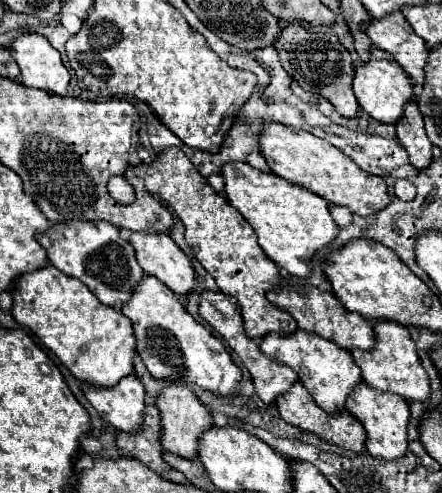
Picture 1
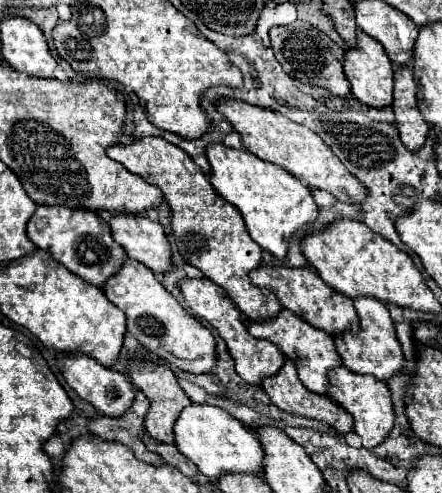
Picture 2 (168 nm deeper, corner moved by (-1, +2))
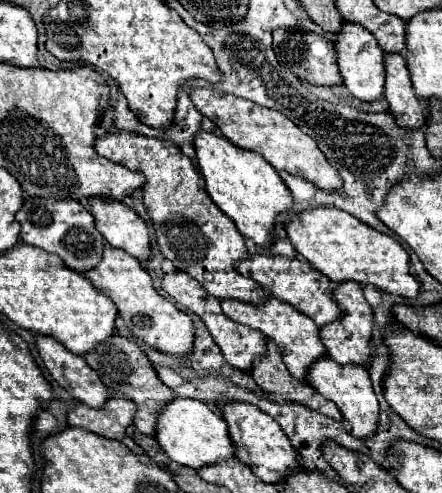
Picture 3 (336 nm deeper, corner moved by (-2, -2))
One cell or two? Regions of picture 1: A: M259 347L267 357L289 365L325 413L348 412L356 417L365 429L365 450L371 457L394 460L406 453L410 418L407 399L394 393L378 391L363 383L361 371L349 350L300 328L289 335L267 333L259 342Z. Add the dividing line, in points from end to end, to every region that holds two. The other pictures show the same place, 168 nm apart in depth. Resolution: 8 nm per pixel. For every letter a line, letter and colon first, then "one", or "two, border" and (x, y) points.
A: two, border (362, 382), (357, 384), (345, 397), (344, 406), (346, 411)

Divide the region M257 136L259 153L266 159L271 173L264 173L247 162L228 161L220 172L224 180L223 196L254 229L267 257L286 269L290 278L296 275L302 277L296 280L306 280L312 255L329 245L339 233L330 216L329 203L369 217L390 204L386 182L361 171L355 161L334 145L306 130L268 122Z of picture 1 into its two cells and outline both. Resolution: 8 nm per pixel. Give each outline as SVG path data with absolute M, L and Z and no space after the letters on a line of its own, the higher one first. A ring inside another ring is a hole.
M274 122L264 123L264 128L257 136L259 153L266 159L270 172L305 187L323 197L327 203L347 207L351 213L361 217L374 215L390 204L386 182L381 177L369 176L369 173L361 171L355 161L325 139L306 130Z
M228 161L221 166L220 175L224 180L223 196L226 196L230 205L233 205L254 229L258 244L267 257L277 266L286 269L290 278L294 278L296 275L296 277L302 277L302 279L296 280L306 280L309 277L312 255L329 245L339 233L338 225L330 216L329 203L305 187L290 183L289 180L282 179L275 173L264 173L263 170L258 170L247 162Z

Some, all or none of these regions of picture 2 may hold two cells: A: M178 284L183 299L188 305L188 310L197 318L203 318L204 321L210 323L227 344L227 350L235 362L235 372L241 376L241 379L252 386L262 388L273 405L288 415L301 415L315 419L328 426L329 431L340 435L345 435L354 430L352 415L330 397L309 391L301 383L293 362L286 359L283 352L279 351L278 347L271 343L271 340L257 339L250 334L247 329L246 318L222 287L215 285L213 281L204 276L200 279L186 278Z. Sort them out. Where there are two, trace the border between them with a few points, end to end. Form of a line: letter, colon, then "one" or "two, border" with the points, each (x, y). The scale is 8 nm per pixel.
A: two, border (286, 359), (278, 372), (270, 377), (266, 377), (260, 383), (260, 386)

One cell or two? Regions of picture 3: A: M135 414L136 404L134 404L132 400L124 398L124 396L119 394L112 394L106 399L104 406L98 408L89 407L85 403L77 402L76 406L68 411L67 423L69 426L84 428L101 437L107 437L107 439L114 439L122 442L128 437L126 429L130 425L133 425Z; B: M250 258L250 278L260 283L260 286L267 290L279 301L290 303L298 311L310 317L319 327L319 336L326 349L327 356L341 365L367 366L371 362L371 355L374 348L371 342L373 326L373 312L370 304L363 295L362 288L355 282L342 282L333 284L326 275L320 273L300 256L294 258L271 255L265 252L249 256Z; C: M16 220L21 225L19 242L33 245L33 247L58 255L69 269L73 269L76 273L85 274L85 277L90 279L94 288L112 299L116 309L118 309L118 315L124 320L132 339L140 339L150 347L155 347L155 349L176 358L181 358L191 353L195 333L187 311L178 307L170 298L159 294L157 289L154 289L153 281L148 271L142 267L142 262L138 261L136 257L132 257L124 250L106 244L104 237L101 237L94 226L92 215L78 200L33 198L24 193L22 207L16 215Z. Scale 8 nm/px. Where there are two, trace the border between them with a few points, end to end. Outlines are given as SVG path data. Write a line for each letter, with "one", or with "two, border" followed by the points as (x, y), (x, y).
A: one
B: two, border (332, 283), (330, 285), (330, 294), (340, 312), (332, 322), (328, 322), (319, 328)
C: two, border (105, 243), (100, 259), (84, 273)

